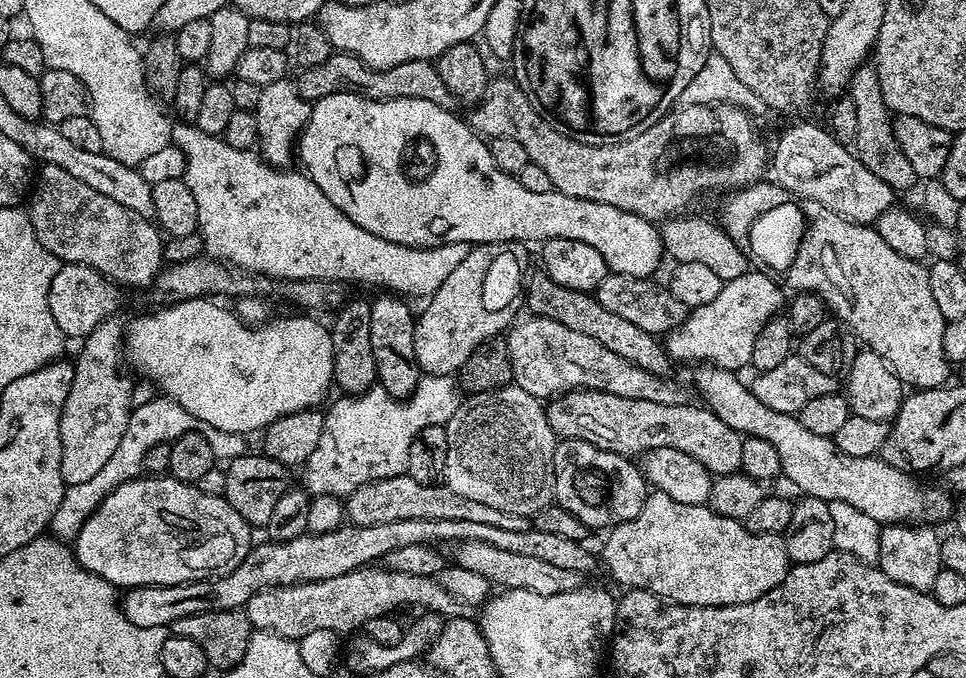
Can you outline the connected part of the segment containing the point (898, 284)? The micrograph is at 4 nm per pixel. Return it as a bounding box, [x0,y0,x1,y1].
[787,204,950,389]

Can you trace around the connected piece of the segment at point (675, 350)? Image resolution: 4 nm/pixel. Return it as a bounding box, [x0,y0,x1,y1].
[666,270,786,370]

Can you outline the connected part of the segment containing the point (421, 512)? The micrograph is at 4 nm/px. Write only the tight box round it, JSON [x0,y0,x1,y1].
[346,474,533,531]

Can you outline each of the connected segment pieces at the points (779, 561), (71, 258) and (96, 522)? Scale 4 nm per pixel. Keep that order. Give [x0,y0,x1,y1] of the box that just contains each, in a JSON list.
[[602,491,790,608],[26,165,165,289],[74,475,254,589]]

